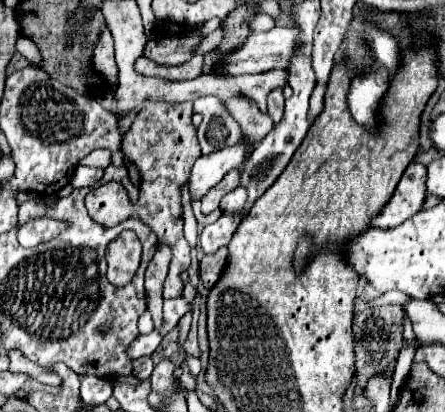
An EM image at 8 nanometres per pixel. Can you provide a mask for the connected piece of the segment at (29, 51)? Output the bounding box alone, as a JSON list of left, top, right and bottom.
[17,34,41,68]

